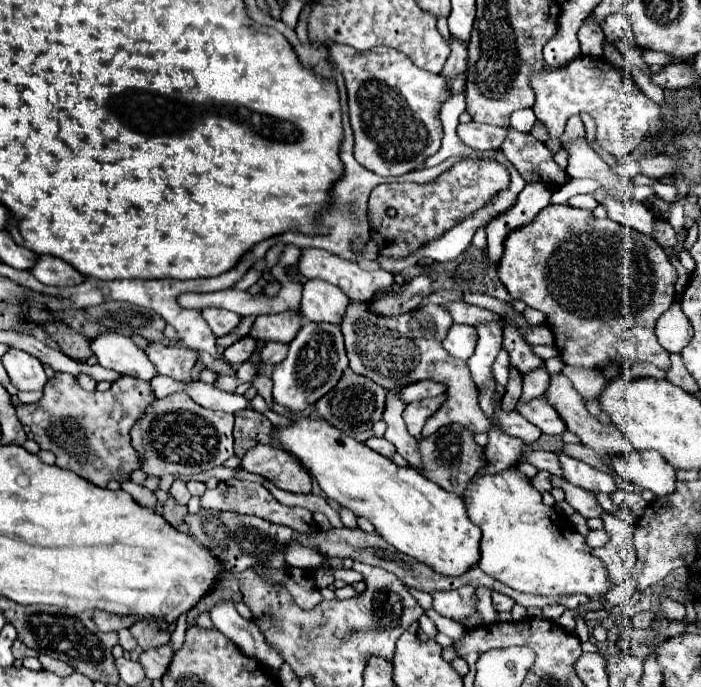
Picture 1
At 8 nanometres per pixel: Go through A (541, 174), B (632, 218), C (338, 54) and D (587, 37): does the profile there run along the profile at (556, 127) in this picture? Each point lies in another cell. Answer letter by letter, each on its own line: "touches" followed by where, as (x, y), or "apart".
A: touches (549, 147)
B: apart
C: apart
D: touches (591, 55)

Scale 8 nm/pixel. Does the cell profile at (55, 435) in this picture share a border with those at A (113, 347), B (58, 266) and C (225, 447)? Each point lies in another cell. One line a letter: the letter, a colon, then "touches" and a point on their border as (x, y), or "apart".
A: touches (135, 377)
B: apart
C: touches (145, 409)

